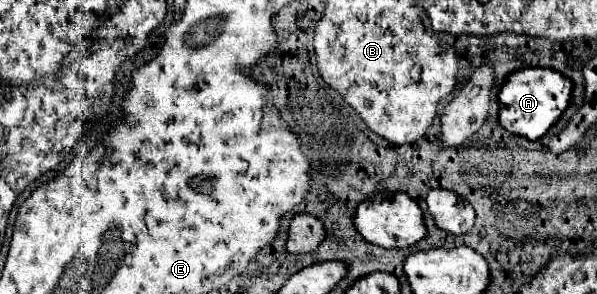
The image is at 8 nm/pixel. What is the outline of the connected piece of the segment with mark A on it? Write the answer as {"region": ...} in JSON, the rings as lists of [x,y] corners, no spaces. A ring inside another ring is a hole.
{"region":[[[540,67],[520,69],[520,73],[512,73],[504,81],[498,93],[500,103],[498,123],[512,135],[528,137],[530,141],[542,139],[546,131],[558,121],[558,117],[570,105],[570,93],[572,93],[570,79],[556,73],[554,69],[540,69]]]}

